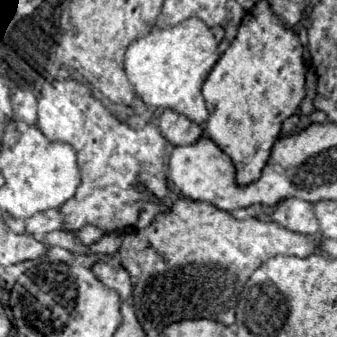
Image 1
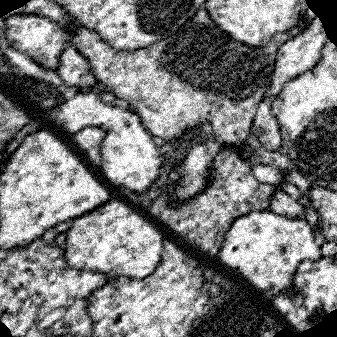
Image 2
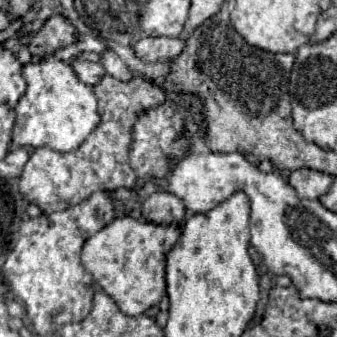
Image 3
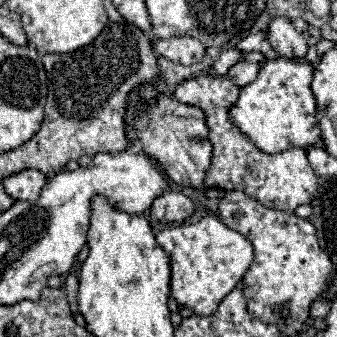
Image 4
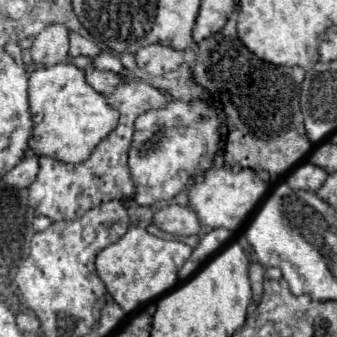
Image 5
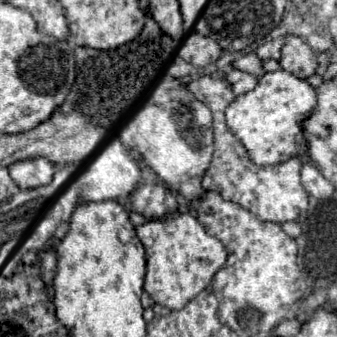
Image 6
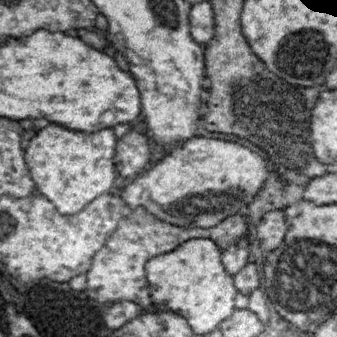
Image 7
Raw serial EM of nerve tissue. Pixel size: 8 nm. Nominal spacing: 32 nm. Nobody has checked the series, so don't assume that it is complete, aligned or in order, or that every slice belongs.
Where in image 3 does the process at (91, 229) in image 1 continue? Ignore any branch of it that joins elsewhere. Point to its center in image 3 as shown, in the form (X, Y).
(111, 63)

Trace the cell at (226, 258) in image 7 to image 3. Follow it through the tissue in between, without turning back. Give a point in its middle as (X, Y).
(89, 73)

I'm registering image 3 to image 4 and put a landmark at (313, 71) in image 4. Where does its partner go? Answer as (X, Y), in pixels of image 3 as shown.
(23, 71)

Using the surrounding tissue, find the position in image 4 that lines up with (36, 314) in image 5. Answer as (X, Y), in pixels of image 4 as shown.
(310, 302)

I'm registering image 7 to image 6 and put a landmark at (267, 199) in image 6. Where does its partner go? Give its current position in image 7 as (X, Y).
(113, 265)

